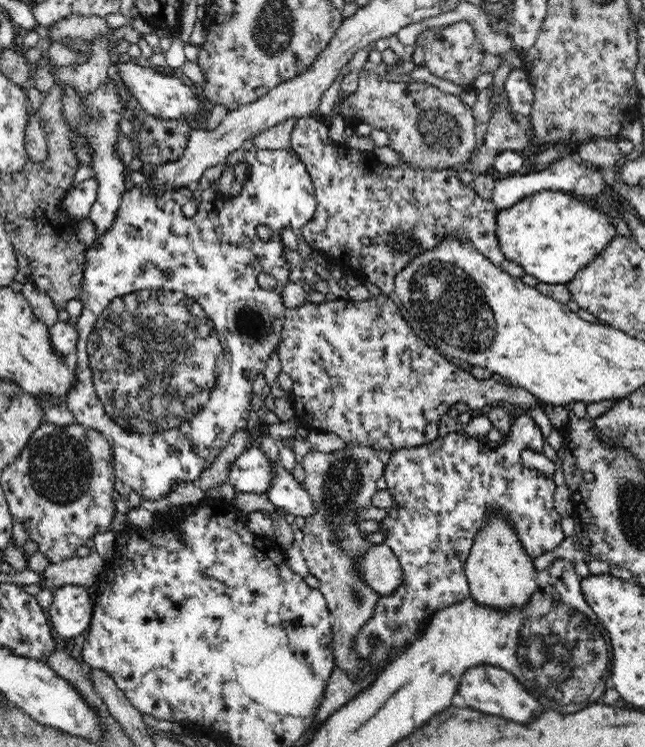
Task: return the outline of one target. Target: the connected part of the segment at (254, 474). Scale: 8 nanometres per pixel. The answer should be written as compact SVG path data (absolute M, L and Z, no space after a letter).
M249 446L232 464L226 482L240 493L267 494L272 476L274 471L266 453L260 451L260 447Z

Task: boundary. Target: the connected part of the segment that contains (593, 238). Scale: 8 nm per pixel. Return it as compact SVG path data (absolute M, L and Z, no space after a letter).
M544 190L520 199L514 206L499 210L496 216L496 240L506 258L520 265L525 274L535 276L540 282L564 284L570 282L584 266L588 266L588 262L596 258L596 254L600 254L600 250L604 250L608 242L617 236L612 216L611 211L603 211L593 203L584 203L579 196Z

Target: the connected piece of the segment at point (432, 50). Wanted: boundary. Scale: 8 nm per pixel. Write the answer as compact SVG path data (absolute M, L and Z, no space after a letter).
M465 20L422 32L409 51L416 65L428 68L434 76L453 82L466 91L473 88L474 80L481 75L482 58L485 53L474 28Z

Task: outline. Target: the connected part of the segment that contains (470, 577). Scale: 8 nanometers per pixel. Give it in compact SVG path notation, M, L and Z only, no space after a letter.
M492 512L486 518L487 522L481 527L475 537L470 555L465 565L465 575L469 585L469 597L476 604L491 606L498 610L524 608L537 588L538 571L534 560L528 557L516 531L499 512Z

